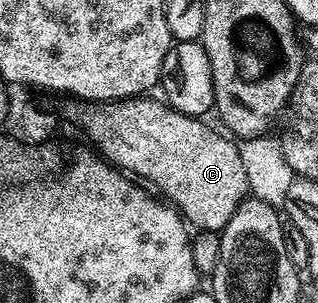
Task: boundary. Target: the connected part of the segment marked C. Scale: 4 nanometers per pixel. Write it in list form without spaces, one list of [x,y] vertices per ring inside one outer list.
[[[146,94],[126,100],[70,98],[65,101],[66,116],[115,168],[155,184],[150,186],[182,213],[187,225],[221,233],[248,192],[238,144],[217,127],[209,128],[205,119],[185,116],[161,99],[150,98]]]

